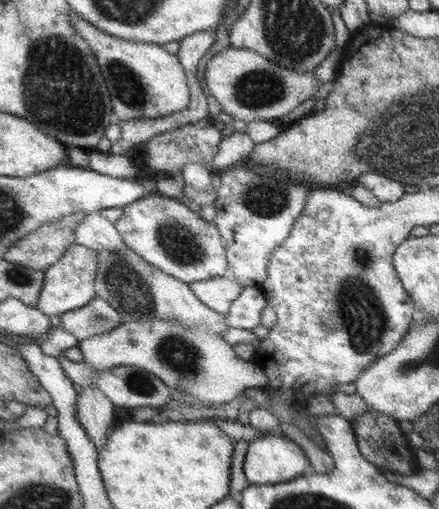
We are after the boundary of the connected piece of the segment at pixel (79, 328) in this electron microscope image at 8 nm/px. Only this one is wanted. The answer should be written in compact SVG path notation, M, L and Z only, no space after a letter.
M95 294L89 304L59 315L59 328L69 331L78 342L101 336L124 322L107 300Z

